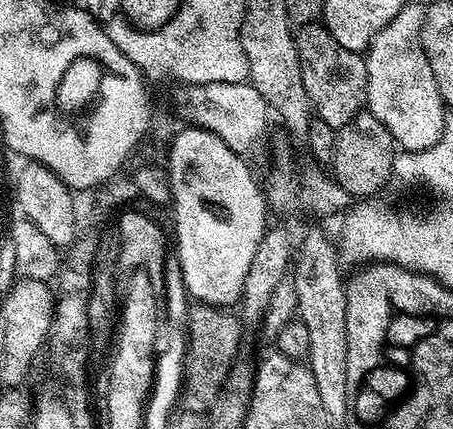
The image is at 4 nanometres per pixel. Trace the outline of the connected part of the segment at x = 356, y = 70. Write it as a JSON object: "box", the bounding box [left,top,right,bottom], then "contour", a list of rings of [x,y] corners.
{"box":[295,21,367,129],"contour":[[[317,21],[298,26],[295,38],[299,65],[303,69],[303,89],[307,89],[310,108],[315,112],[316,118],[327,121],[327,125],[331,125],[335,129],[347,125],[347,121],[351,121],[351,117],[358,115],[366,106],[367,65],[365,55],[351,49],[343,49],[343,45],[339,45],[339,41],[335,41],[335,37],[331,37],[329,30]]]}

